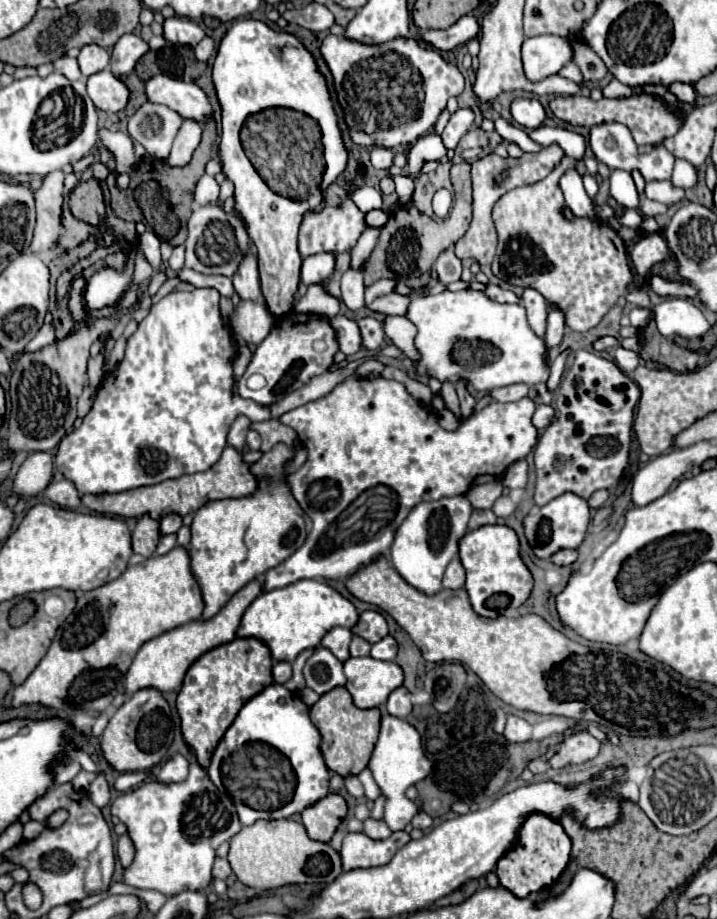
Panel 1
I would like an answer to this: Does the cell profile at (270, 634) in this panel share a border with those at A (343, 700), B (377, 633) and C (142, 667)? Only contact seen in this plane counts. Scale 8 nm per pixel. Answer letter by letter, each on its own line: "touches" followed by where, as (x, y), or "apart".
A: apart
B: touches (356, 622)
C: touches (244, 612)

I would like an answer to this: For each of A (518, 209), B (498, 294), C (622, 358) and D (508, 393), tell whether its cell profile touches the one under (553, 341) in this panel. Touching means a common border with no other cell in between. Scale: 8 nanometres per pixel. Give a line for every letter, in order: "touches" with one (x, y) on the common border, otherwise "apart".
A: touches (563, 313)
B: apart
C: apart
D: apart

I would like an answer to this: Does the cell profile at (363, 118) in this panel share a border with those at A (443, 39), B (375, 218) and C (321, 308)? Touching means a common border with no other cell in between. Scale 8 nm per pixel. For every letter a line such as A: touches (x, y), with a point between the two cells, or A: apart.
A: touches (430, 45)
B: apart
C: apart

